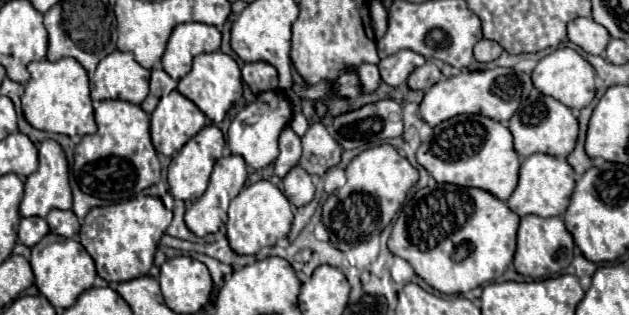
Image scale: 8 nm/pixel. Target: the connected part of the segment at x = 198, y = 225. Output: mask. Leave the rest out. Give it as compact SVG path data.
M240 156L220 158L220 160L214 164L206 191L186 210L186 214L184 214L186 226L188 226L196 236L206 236L206 234L216 232L220 226L226 223L230 200L236 198L238 192L242 190L242 186L244 186L244 182L246 182L246 176L248 176L248 172L246 172L246 162L244 162Z

